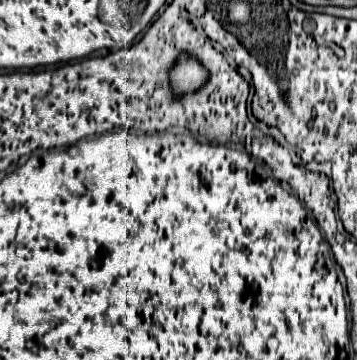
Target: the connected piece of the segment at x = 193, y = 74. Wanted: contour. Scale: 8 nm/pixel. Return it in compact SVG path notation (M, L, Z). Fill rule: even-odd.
M182 52L182 58L178 58L178 62L174 62L174 68L170 68L168 78L172 94L184 96L202 88L202 84L208 82L210 72L198 64L190 52Z

